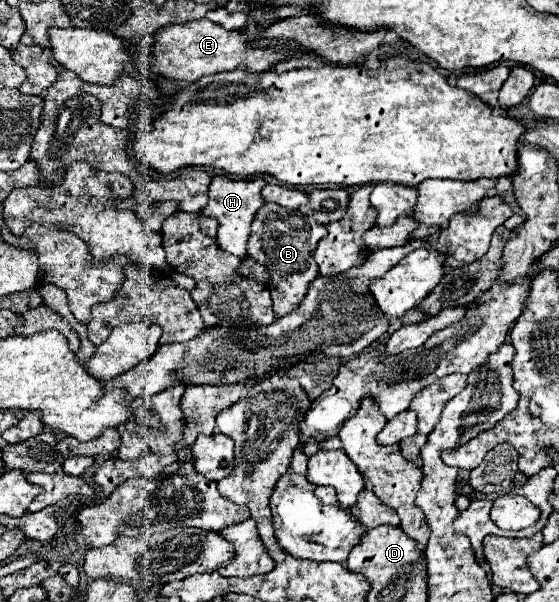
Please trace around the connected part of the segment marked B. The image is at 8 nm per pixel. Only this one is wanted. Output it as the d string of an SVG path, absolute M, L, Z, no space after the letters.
M267 202L255 216L251 238L247 244L247 254L257 262L265 264L271 272L271 298L275 316L287 316L293 312L307 294L307 286L311 280L319 276L319 266L313 260L313 252L317 242L327 234L327 228L319 224L313 216L303 216L297 210L287 210L279 204Z

